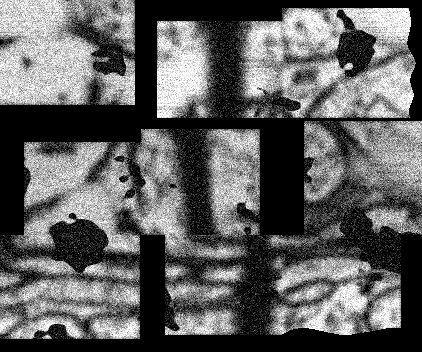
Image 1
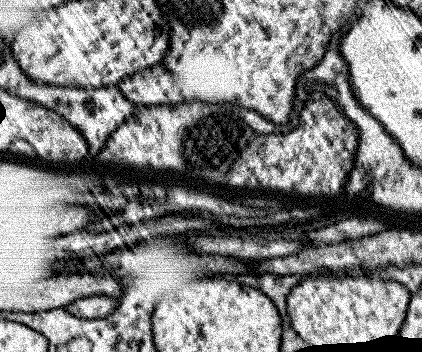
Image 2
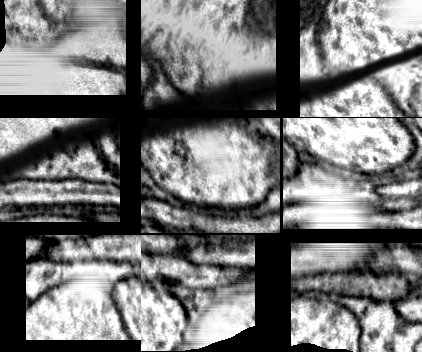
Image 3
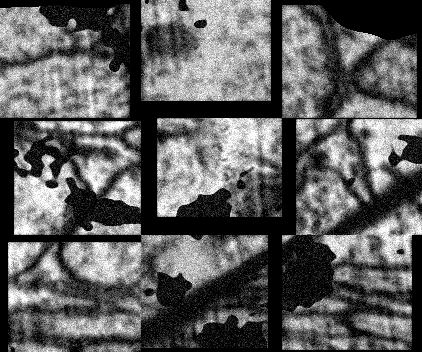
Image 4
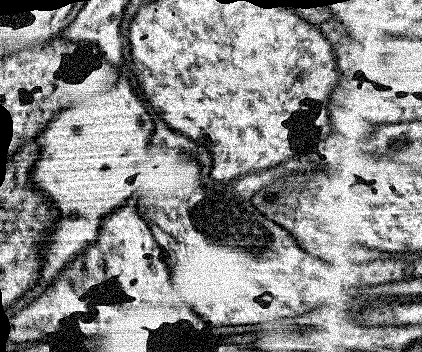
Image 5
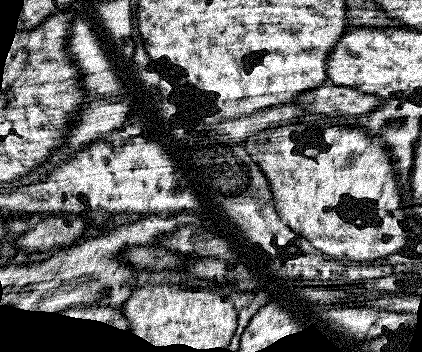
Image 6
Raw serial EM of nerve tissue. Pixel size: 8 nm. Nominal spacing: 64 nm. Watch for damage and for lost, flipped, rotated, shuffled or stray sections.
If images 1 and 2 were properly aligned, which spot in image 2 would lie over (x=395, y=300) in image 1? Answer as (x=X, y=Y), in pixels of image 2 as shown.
(x=24, y=332)

